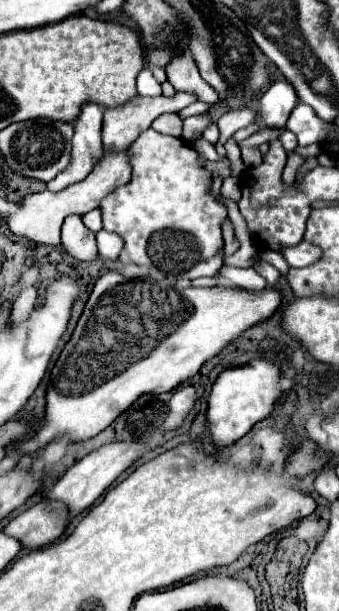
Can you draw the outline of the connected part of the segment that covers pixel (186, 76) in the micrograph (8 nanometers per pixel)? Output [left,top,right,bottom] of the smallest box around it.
[165,55,217,105]

